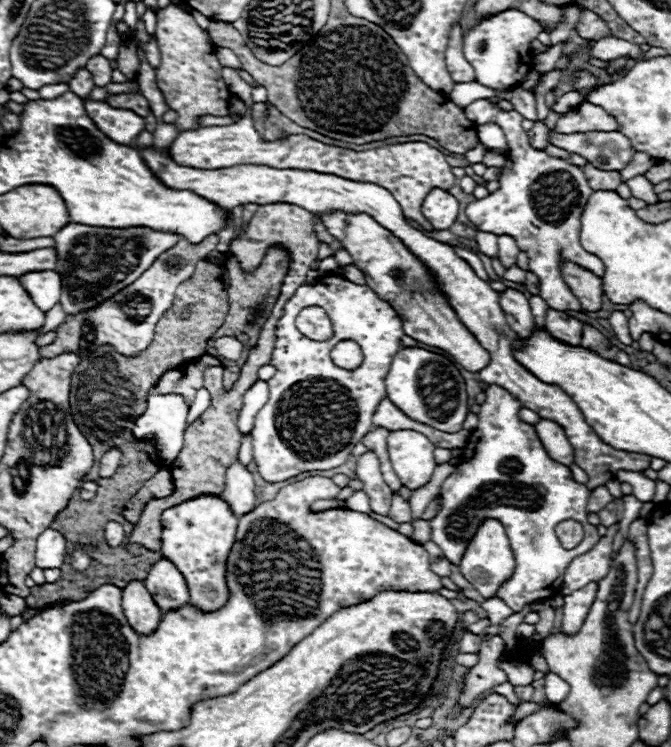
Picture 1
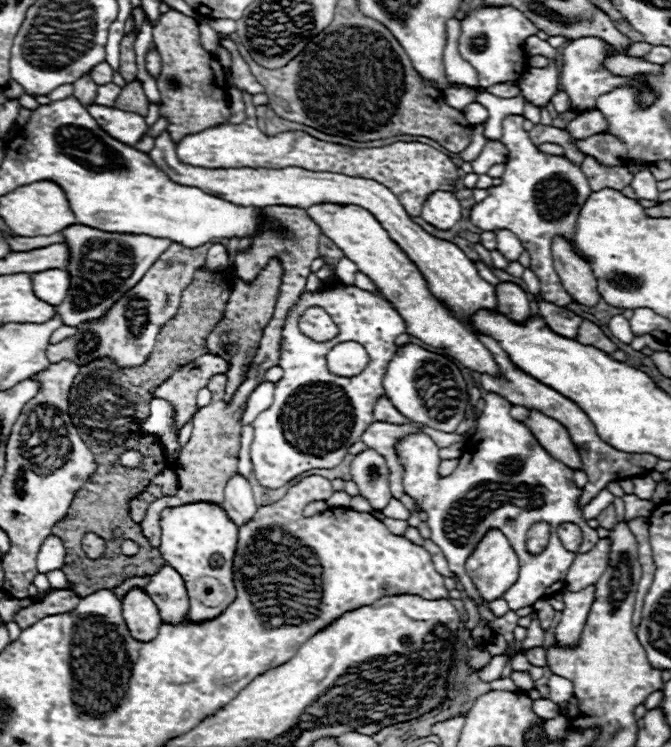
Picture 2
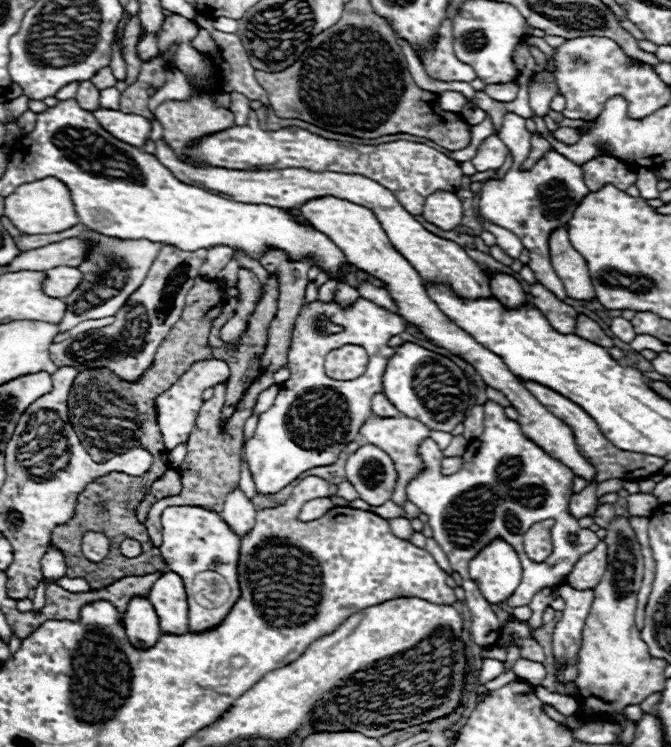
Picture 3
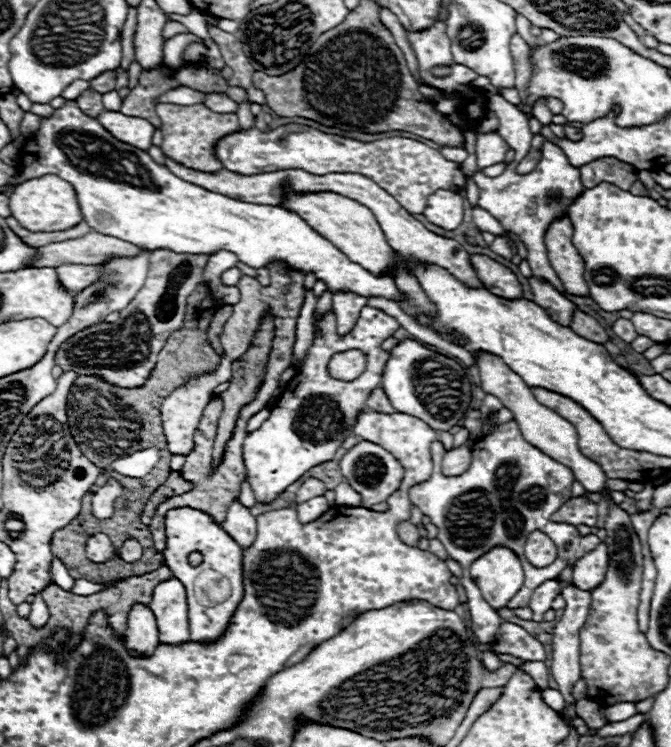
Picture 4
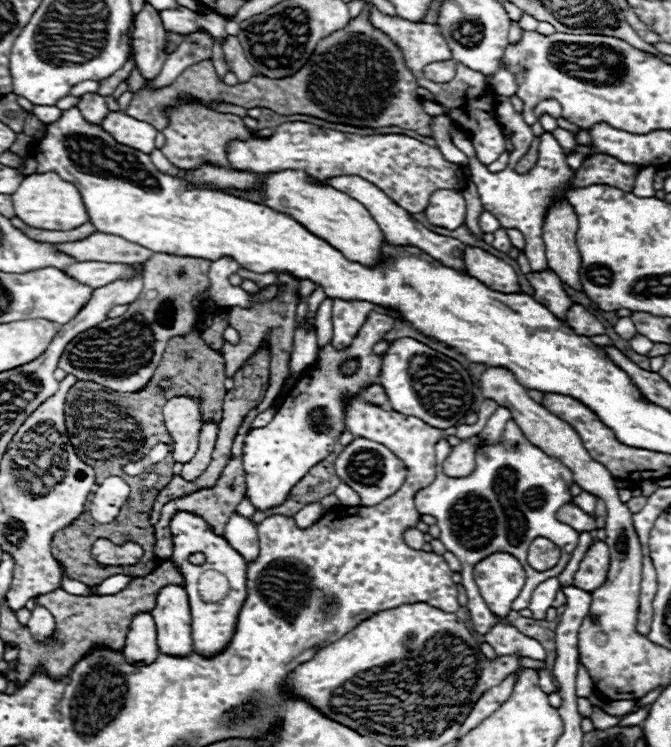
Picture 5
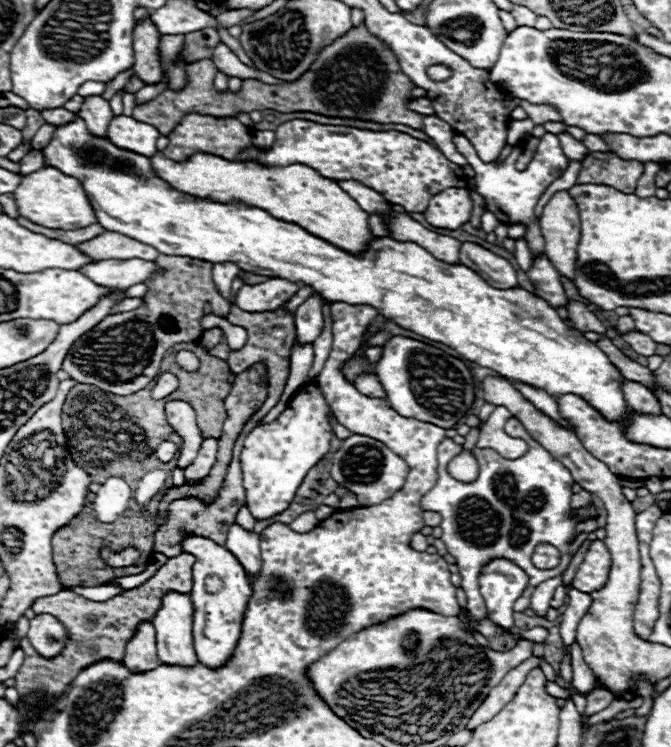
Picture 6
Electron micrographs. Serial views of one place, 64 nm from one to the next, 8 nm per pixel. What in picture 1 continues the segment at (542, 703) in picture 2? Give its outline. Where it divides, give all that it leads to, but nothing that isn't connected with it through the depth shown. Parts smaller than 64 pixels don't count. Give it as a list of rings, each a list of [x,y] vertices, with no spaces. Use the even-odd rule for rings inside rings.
[[[529,701],[521,702],[516,712],[512,716],[511,720],[514,722],[520,721],[521,719],[525,718],[526,716],[540,709],[541,706],[542,706],[542,703],[535,703],[535,702],[529,702]]]

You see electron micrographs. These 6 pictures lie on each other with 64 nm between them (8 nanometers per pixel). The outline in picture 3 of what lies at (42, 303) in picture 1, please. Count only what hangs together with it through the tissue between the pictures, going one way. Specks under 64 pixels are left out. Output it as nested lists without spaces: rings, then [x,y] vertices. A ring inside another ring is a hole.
[[[58,266],[48,270],[48,282],[44,284],[44,290],[50,296],[58,296],[58,298],[66,298],[68,294],[72,294],[80,282],[84,280],[82,272],[74,266]]]

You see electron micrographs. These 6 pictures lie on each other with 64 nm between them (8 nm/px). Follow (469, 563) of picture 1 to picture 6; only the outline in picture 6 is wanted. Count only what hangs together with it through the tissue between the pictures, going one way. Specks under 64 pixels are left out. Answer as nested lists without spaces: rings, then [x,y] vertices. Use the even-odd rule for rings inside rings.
[[[492,560],[480,576],[480,592],[486,602],[488,620],[504,632],[514,630],[514,602],[522,596],[528,576],[508,560]]]

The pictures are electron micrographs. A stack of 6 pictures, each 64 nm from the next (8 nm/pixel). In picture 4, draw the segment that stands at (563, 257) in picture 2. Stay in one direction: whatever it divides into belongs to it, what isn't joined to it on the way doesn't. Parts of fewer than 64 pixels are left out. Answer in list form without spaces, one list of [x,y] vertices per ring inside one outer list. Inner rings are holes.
[[[568,214],[550,222],[544,234],[548,260],[568,294],[588,296],[588,286],[584,282],[584,260],[572,244],[572,230],[574,228]]]

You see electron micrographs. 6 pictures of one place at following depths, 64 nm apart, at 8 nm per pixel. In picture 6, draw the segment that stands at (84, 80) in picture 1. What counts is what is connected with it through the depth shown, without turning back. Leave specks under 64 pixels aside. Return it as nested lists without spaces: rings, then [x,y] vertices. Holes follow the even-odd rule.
[[[102,96],[86,98],[78,114],[86,122],[90,134],[100,136],[100,138],[108,138],[108,124],[110,124],[110,120],[114,116],[108,100],[104,100]]]

